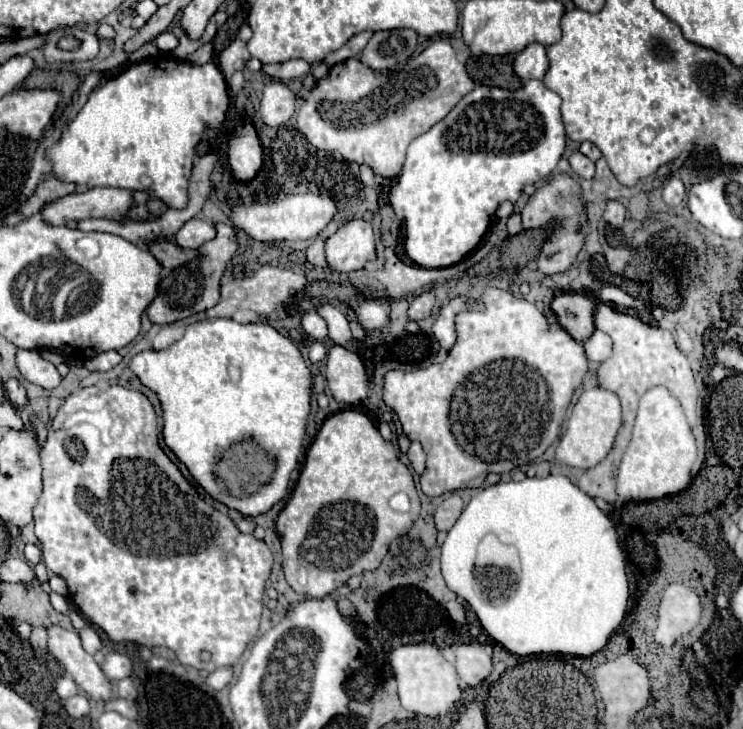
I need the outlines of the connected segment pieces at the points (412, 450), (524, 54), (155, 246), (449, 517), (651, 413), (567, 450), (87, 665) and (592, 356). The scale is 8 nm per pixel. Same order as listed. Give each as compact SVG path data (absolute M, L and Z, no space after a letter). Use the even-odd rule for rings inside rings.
M411 441L411 447L409 447L407 455L409 455L409 461L411 461L413 469L415 469L417 473L423 473L423 469L425 469L425 453L423 453L421 443Z
M539 43L527 45L521 53L515 55L515 61L513 61L513 71L523 81L543 79L543 75L547 73L547 67L549 67L549 61L545 55L545 47Z
M155 239L147 243L147 249L151 251L151 255L161 263L161 267L165 269L175 269L187 261L191 261L193 257L197 257L197 251L193 249L181 249L175 243L167 241L167 239Z
M457 493L449 495L449 497L437 507L437 511L435 511L435 527L437 527L439 531L449 531L449 529L455 525L455 521L459 519L461 511L463 511L463 499L461 499Z
M651 387L639 399L633 437L619 465L617 473L619 505L627 501L661 499L687 489L691 483L691 467L695 463L695 457L697 457L695 437L685 419L681 403L677 401L677 397L669 393L667 387Z
M603 387L585 389L579 395L567 419L565 435L561 437L557 445L557 461L569 467L577 467L577 469L595 467L607 457L619 427L621 427L621 401L617 399L617 395L613 395L613 391L605 391Z
M49 625L47 649L63 663L65 671L73 677L73 681L81 687L83 693L101 701L111 699L111 683L103 675L95 659L85 653L85 649L81 647L81 639L75 631L67 631L59 625Z
M595 331L589 339L583 341L585 347L585 355L589 361L595 363L603 363L605 359L609 359L611 349L613 349L613 341L609 339L609 335L605 335L603 331Z

